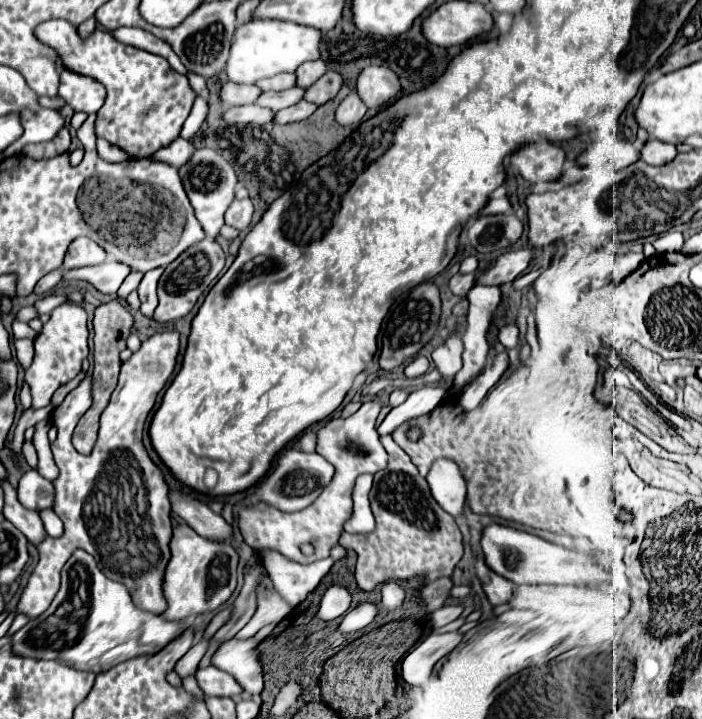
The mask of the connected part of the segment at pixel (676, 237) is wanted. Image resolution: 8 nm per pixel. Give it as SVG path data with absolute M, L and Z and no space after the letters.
M669 230L669 232L665 232L663 236L659 236L653 242L653 246L657 248L659 254L665 254L665 252L681 252L683 250L683 244L685 244L685 238L677 230Z

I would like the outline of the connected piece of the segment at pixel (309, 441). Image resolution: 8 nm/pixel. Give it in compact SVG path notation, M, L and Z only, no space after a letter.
M305 432L305 434L301 434L301 436L295 440L293 448L305 450L305 452L313 452L313 450L315 450L315 444L317 444L317 436L315 436L313 432Z

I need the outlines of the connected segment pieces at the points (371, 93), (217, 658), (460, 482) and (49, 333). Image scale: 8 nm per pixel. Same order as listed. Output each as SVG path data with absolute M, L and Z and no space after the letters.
M367 66L357 78L357 94L369 110L383 110L401 92L399 76L385 66Z
M227 640L213 656L213 666L237 678L245 692L259 696L263 692L263 668L257 658L257 640Z
M437 458L425 476L431 496L449 514L465 514L465 478L459 466L449 458Z
M63 302L51 312L49 322L35 338L35 358L25 372L25 382L31 386L33 408L43 408L51 402L53 392L81 372L83 358L87 358L87 312L81 304Z

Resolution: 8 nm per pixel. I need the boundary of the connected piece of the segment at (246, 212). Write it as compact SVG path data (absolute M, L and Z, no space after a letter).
M235 200L229 210L225 212L225 224L237 228L237 230L245 230L251 224L253 218L253 204L251 200Z

